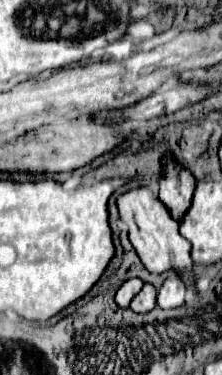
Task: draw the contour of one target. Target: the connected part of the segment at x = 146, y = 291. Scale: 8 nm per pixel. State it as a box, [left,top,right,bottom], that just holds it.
[131,283,157,313]

